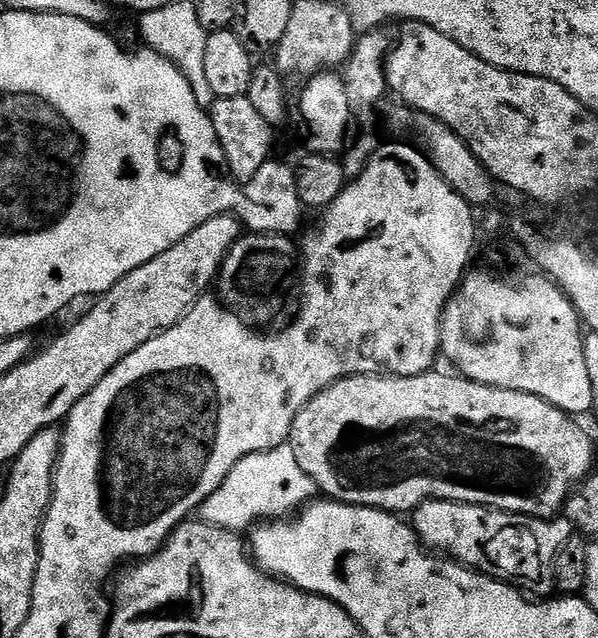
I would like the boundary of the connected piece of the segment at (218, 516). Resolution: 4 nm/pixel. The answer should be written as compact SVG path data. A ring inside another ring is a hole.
M289 446L273 448L240 458L224 482L220 482L218 489L202 503L200 520L213 528L242 534L253 529L259 522L274 522L297 513L311 503L315 496L312 478L300 470L300 462L296 462L294 451Z

